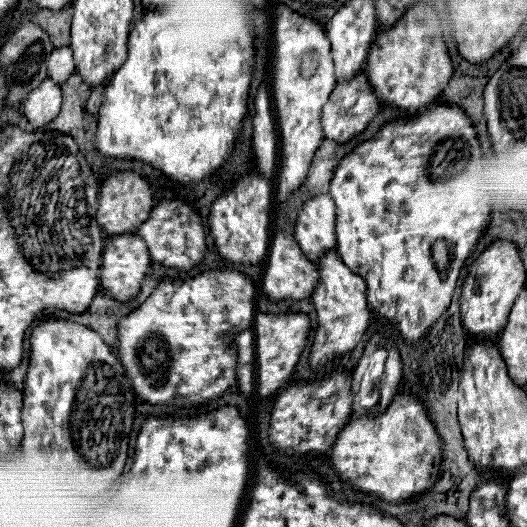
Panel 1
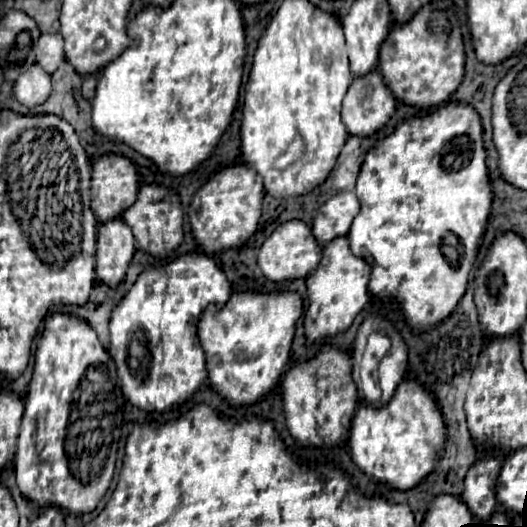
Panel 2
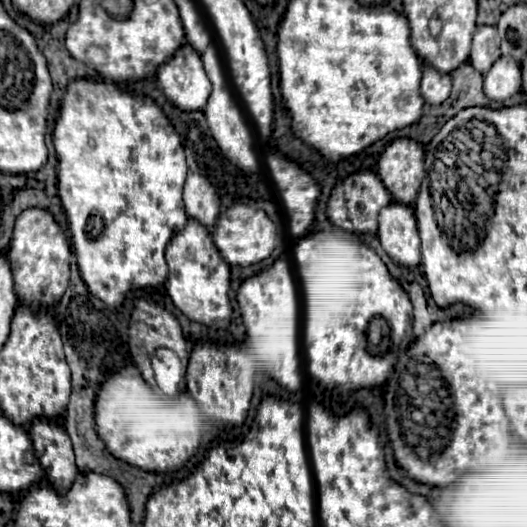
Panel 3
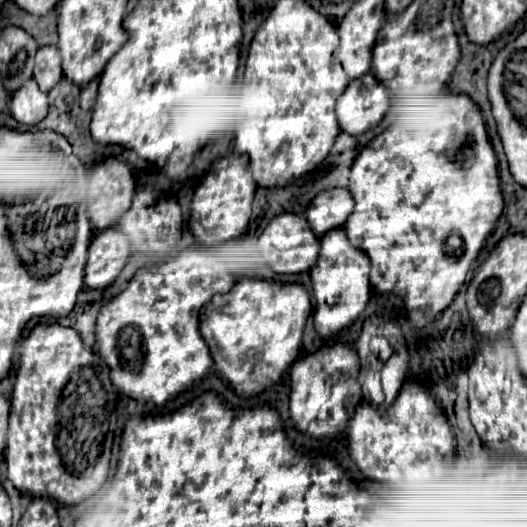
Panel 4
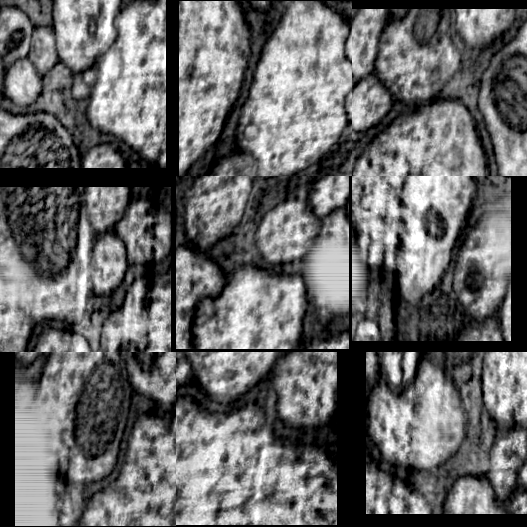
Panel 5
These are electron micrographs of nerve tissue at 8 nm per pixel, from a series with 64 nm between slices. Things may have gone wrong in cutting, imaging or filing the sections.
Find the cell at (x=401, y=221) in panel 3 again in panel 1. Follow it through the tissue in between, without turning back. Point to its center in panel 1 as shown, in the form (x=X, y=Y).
(x=126, y=260)

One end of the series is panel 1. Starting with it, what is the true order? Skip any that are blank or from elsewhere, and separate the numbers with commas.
1, 2, 4, 5, 3

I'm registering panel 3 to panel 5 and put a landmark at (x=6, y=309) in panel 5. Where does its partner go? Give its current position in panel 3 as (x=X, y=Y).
(x=515, y=302)

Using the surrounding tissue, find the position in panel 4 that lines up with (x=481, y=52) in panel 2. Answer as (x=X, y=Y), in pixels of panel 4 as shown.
(x=471, y=38)

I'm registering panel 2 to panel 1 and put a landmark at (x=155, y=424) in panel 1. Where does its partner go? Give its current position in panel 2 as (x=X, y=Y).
(x=141, y=437)

